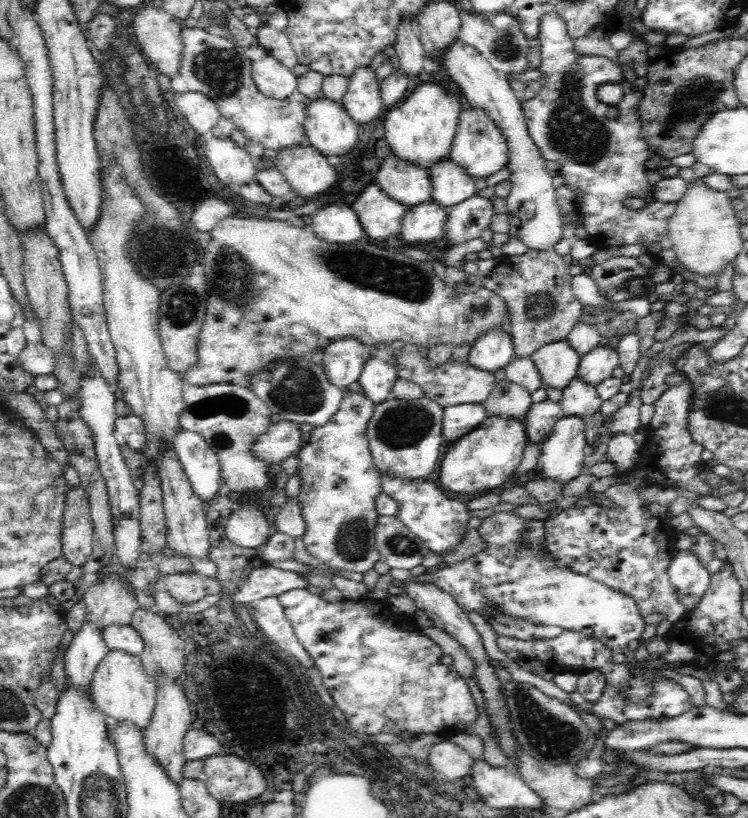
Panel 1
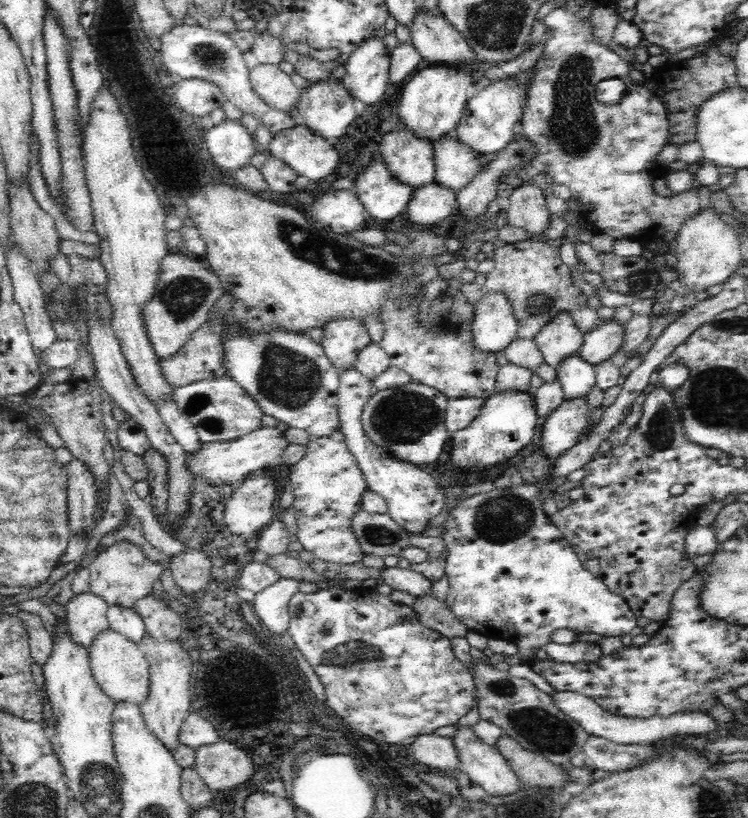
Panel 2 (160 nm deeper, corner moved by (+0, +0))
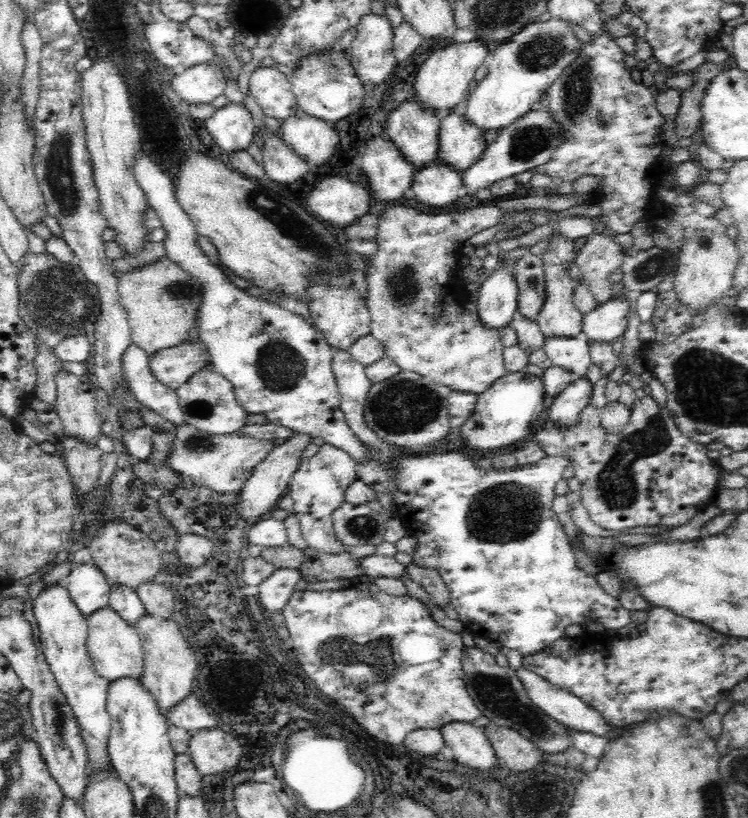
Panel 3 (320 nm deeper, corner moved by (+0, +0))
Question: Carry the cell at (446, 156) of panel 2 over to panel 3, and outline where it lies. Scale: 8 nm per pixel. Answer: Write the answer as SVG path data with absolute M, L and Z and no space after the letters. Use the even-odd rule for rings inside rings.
M462 105L441 120L439 137L440 161L460 174L478 162L487 147L484 131L464 120Z

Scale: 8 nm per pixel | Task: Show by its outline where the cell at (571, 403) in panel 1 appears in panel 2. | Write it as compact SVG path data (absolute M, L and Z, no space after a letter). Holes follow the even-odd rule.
M581 353L575 357L568 358L560 364L557 370L557 380L562 385L565 400L571 401L577 398L587 398L592 386L596 385L595 366L581 358Z

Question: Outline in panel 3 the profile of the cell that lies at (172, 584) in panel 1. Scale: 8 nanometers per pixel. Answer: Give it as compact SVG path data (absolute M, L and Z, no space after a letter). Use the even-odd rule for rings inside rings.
M188 533L179 537L176 544L176 552L180 562L187 568L201 570L202 565L206 565L213 555L214 543L203 536Z

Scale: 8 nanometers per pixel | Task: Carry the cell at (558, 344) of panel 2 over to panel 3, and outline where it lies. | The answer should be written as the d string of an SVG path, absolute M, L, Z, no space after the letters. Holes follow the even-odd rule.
M557 229L552 234L552 240L548 248L544 251L542 261L544 261L544 275L546 281L546 302L544 308L536 316L536 322L540 327L540 332L544 338L548 337L572 337L578 336L583 327L583 314L573 304L573 294L575 282L570 278L570 266L575 263L577 256L574 242L565 238Z

